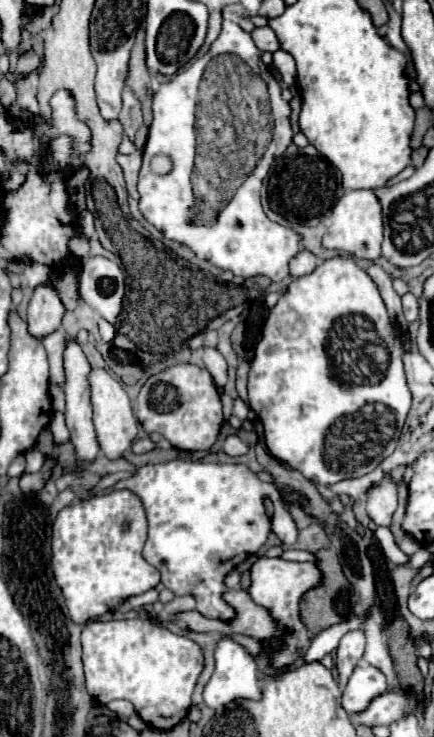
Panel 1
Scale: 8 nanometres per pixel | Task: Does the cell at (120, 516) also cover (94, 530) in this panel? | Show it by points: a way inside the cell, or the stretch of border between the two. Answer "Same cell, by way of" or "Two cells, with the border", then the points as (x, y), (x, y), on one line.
Same cell, by way of (107, 525)

